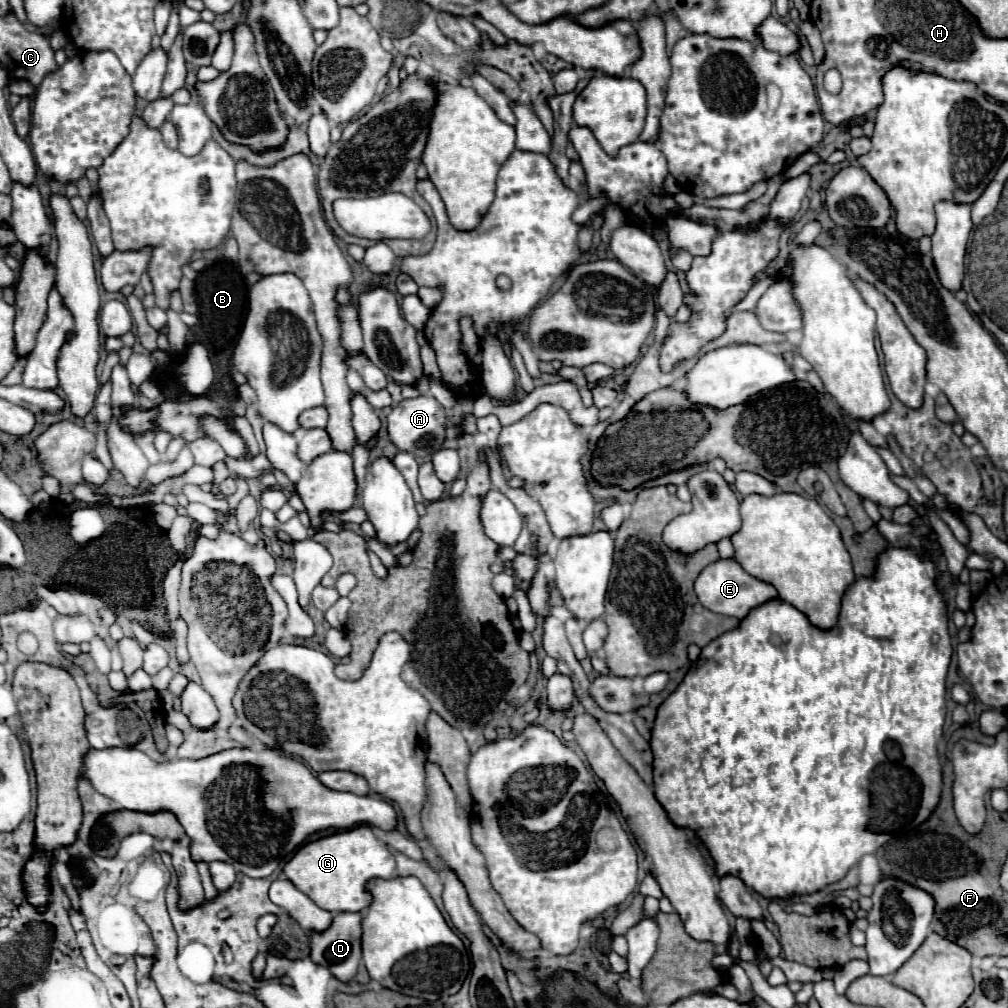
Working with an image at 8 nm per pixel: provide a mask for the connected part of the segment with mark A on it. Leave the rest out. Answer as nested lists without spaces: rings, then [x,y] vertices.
[[[421,395],[415,399],[403,399],[399,405],[395,405],[387,417],[387,429],[393,445],[399,451],[413,453],[415,457],[431,457],[443,447],[447,435],[447,421],[449,417],[445,407],[435,397]]]

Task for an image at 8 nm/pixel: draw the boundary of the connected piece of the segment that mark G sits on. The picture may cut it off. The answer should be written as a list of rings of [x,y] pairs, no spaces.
[[[359,825],[303,845],[283,871],[287,879],[299,891],[309,895],[321,909],[331,913],[365,911],[373,901],[373,895],[367,891],[367,881],[375,877],[391,879],[395,875],[395,857],[389,847],[373,835],[369,825]]]

